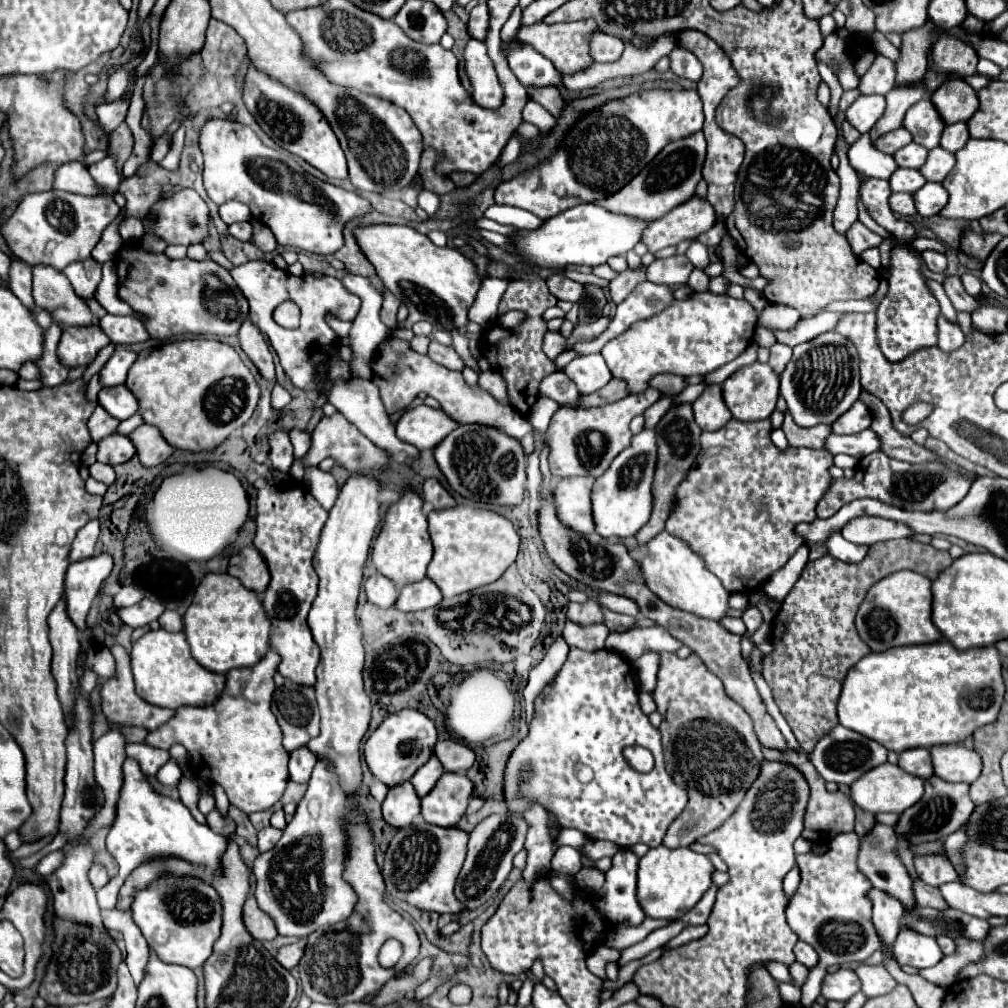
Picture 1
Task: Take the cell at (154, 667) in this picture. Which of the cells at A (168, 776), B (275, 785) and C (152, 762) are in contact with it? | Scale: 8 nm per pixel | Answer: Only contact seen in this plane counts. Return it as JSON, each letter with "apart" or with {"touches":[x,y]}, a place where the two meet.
{"A":"apart","B":{"touches":[209,703]},"C":"apart"}

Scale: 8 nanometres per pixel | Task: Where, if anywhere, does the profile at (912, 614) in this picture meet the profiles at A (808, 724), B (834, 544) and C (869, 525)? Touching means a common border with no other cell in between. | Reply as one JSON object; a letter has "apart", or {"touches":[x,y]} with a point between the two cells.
{"A":{"touches":[870,588]},"B":"apart","C":"apart"}

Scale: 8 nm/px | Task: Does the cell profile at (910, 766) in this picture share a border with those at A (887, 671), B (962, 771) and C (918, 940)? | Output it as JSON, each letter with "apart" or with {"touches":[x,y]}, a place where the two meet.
{"A":{"touches":[914,747]},"B":{"touches":[932,761]},"C":"apart"}

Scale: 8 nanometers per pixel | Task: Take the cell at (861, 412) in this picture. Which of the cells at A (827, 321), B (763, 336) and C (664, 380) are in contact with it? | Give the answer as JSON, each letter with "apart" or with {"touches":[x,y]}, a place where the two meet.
{"A":"apart","B":"apart","C":"apart"}

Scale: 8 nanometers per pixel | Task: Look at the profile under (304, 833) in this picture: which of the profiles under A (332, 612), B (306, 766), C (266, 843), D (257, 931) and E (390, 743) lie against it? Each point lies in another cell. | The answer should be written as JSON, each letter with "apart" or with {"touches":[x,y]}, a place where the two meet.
{"A":{"touches":[335,776]},"B":{"touches":[311,772]},"C":{"touches":[275,845]},"D":{"touches":[266,913]},"E":"apart"}

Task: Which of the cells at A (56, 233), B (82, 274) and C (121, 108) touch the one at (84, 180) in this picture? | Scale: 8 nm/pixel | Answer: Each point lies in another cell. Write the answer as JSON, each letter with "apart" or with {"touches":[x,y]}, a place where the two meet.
{"A":{"touches":[77,193]},"B":"apart","C":"apart"}

